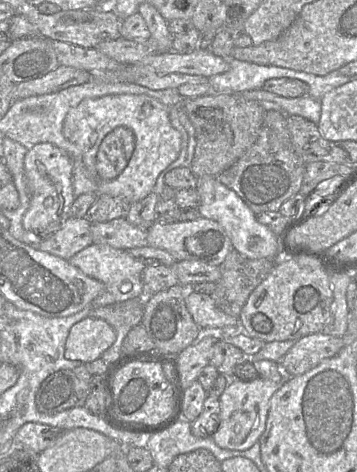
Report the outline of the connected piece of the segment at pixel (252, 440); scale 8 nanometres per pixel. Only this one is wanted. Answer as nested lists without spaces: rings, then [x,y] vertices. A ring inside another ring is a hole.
[[[261,377],[248,382],[231,378],[219,397],[220,423],[212,436],[216,445],[223,449],[243,451],[258,442],[265,430],[270,399],[282,384]]]

